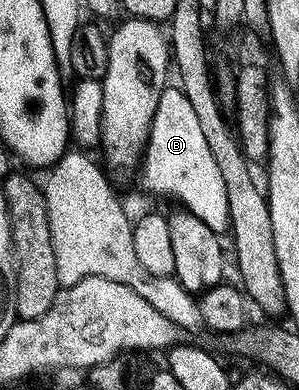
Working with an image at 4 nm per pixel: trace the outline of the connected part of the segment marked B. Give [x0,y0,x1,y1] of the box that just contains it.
[142,87,230,235]

